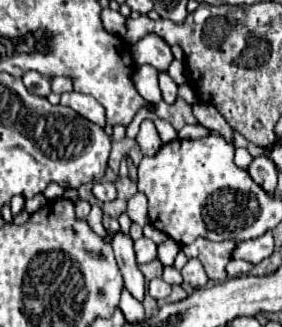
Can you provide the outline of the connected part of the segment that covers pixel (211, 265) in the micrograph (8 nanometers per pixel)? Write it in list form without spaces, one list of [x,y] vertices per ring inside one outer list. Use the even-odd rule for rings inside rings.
[[[205,237],[195,239],[189,245],[183,245],[181,251],[187,255],[187,259],[199,259],[205,267],[205,273],[213,281],[225,281],[227,279],[227,263],[233,259],[233,251],[237,247],[237,241],[227,239],[221,243],[213,243]]]

